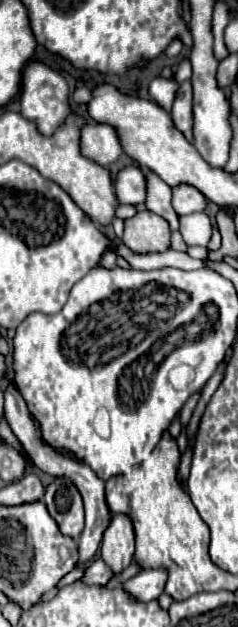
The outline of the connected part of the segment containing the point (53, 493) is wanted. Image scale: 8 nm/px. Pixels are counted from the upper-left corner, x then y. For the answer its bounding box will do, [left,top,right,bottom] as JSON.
[44,476,84,538]

